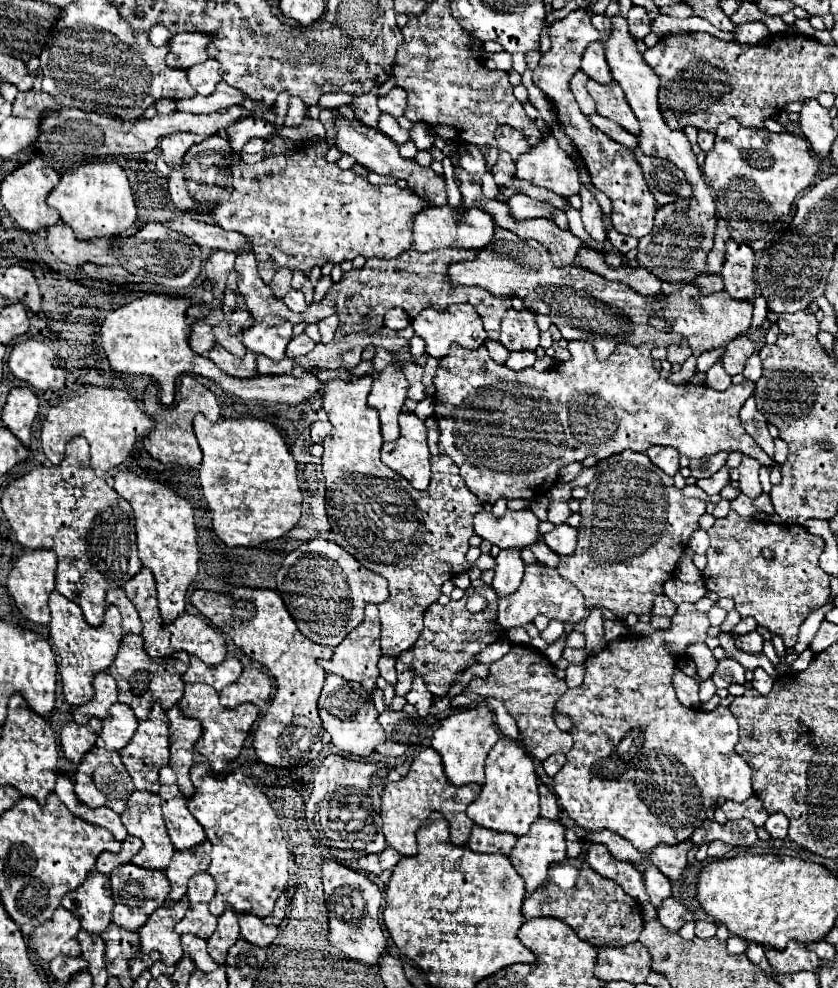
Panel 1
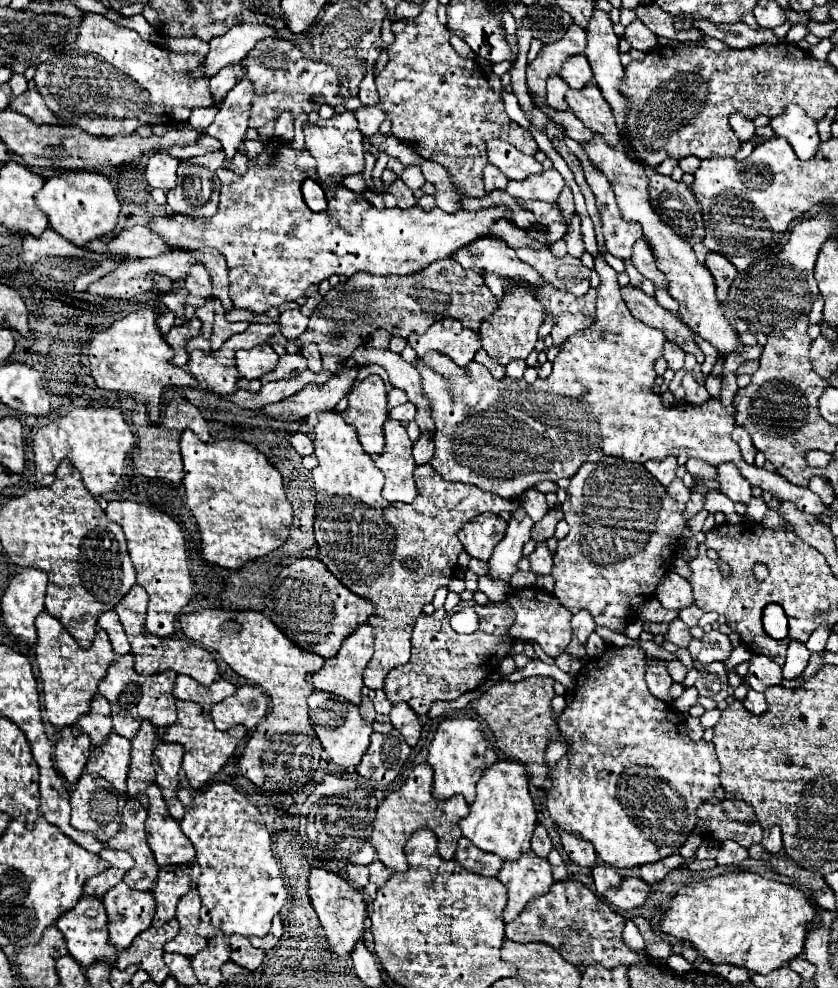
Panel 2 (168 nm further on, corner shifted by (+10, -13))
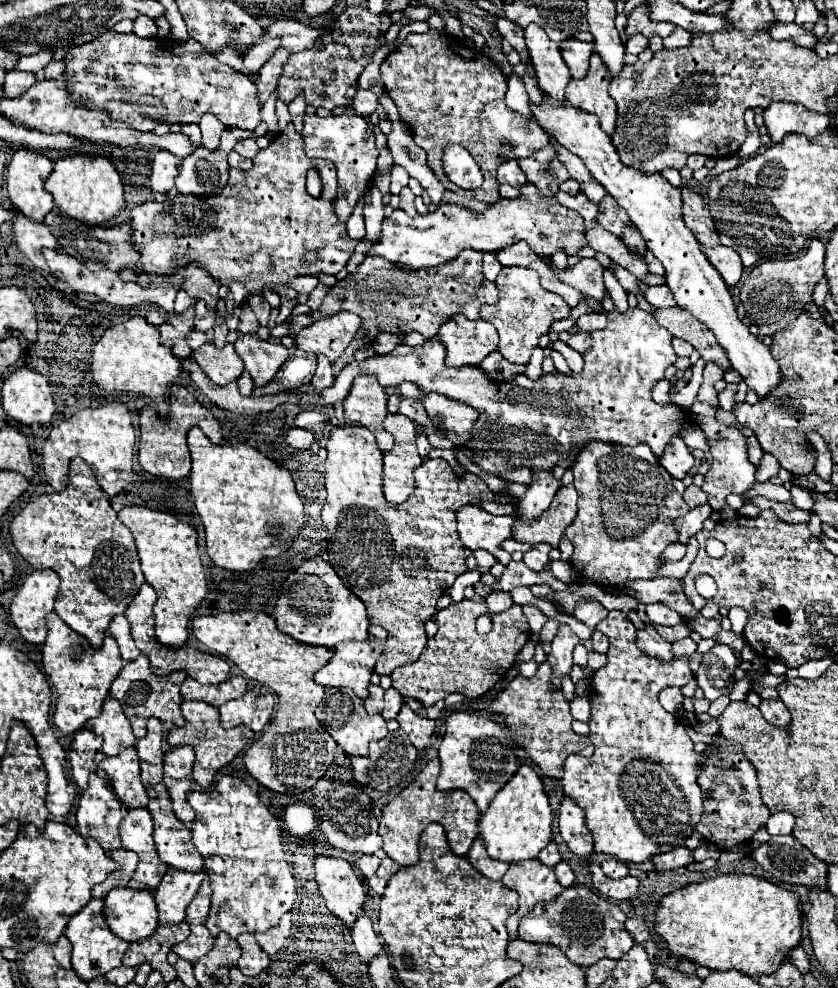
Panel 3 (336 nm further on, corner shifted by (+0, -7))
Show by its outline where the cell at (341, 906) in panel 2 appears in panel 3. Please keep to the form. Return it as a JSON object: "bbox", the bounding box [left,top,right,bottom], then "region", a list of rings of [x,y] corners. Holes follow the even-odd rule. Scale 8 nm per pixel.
{"bbox":[316,856,366,928],"region":[[[316,856],[316,882],[326,908],[350,928],[366,902],[364,884],[352,866],[340,858]]]}

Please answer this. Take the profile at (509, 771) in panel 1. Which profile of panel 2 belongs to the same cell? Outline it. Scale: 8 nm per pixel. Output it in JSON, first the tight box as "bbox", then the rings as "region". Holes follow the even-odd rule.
{"bbox":[460,760,536,860],"region":[[[498,760],[478,782],[478,794],[470,806],[470,814],[460,820],[462,834],[482,852],[500,856],[502,860],[518,860],[530,850],[532,832],[536,828],[536,810],[528,792],[526,768],[518,762]]]}

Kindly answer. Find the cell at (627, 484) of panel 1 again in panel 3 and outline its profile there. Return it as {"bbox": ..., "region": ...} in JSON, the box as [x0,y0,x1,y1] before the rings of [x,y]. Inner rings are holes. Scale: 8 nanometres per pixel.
{"bbox":[566,442,690,586],"region":[[[590,442],[582,448],[572,472],[578,490],[578,514],[566,528],[566,536],[574,544],[570,564],[578,578],[604,586],[654,578],[664,566],[664,548],[678,542],[674,520],[684,516],[690,506],[676,492],[672,476],[660,466],[652,450],[646,444],[632,448]]]}

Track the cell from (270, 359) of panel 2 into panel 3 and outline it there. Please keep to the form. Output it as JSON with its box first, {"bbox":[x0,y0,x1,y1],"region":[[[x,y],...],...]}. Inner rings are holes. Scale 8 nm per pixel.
{"bbox":[234,306,290,386],"region":[[[243,306],[237,331],[239,338],[234,342],[236,352],[244,360],[244,368],[250,372],[256,386],[268,384],[278,368],[288,360],[290,350],[286,346],[264,342],[257,335],[259,322],[249,307]]]}

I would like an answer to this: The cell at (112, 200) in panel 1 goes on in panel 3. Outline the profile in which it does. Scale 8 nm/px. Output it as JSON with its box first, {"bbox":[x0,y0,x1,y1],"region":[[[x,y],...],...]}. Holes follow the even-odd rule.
{"bbox":[46,154,124,228],"region":[[[76,154],[60,158],[54,164],[50,178],[46,180],[46,190],[54,196],[54,202],[60,208],[60,212],[68,214],[70,218],[82,222],[88,228],[100,226],[110,218],[114,218],[120,210],[124,210],[122,180],[112,162],[104,156],[90,158],[84,154]]]}

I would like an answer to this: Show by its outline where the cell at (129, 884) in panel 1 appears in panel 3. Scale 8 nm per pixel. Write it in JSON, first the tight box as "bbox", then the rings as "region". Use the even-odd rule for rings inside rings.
{"bbox":[106,888,158,942],"region":[[[114,888],[106,896],[106,920],[110,930],[126,942],[150,938],[158,926],[154,894],[148,890]]]}

